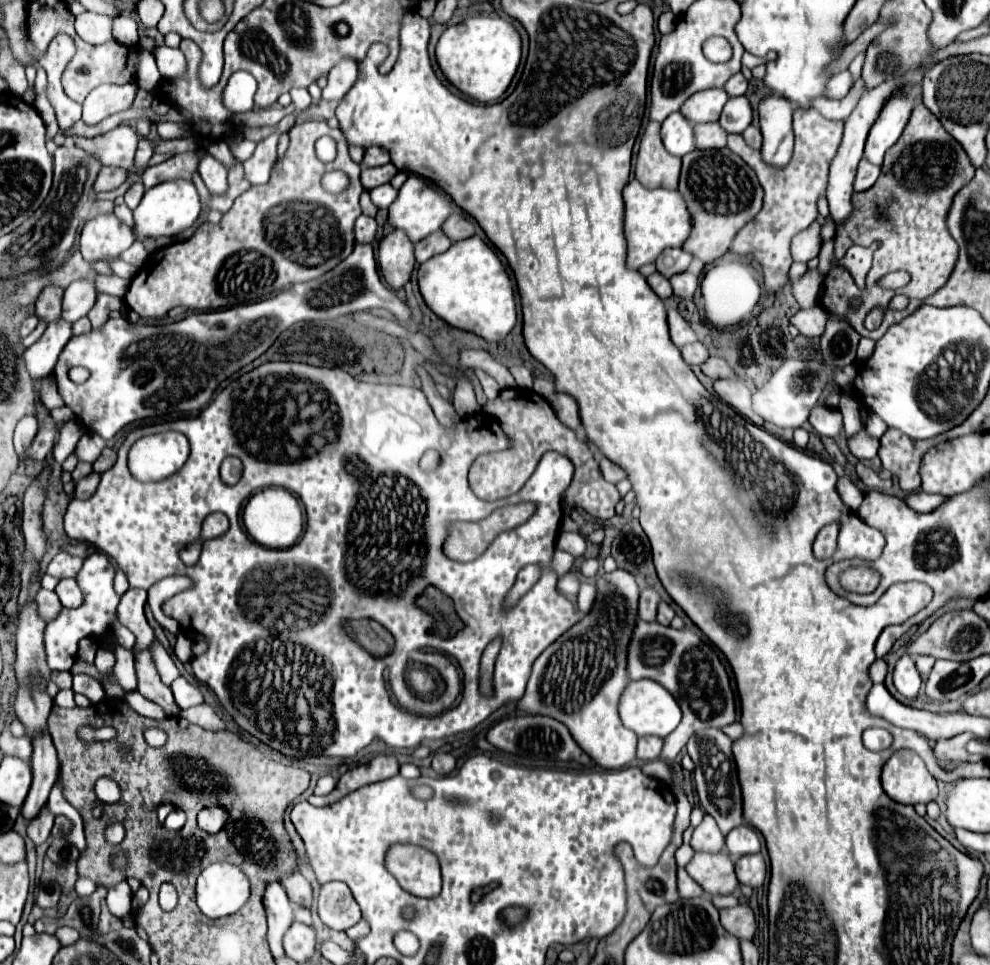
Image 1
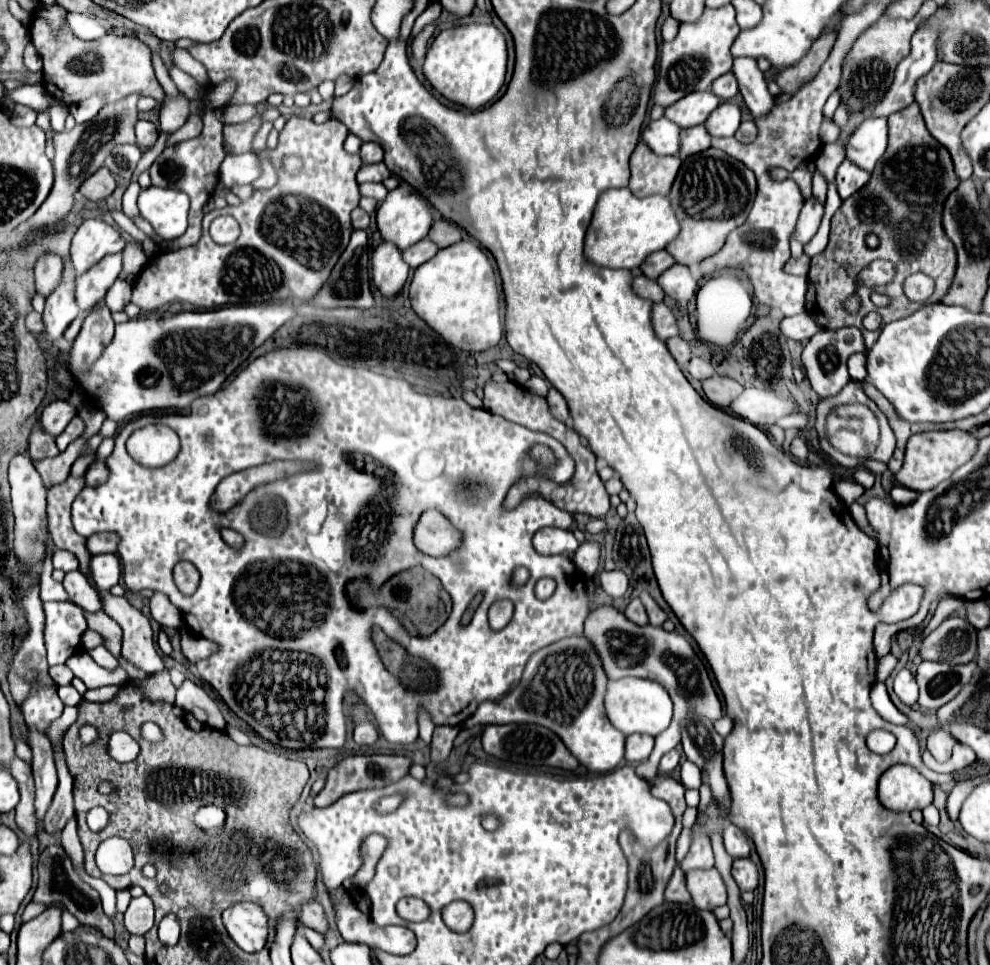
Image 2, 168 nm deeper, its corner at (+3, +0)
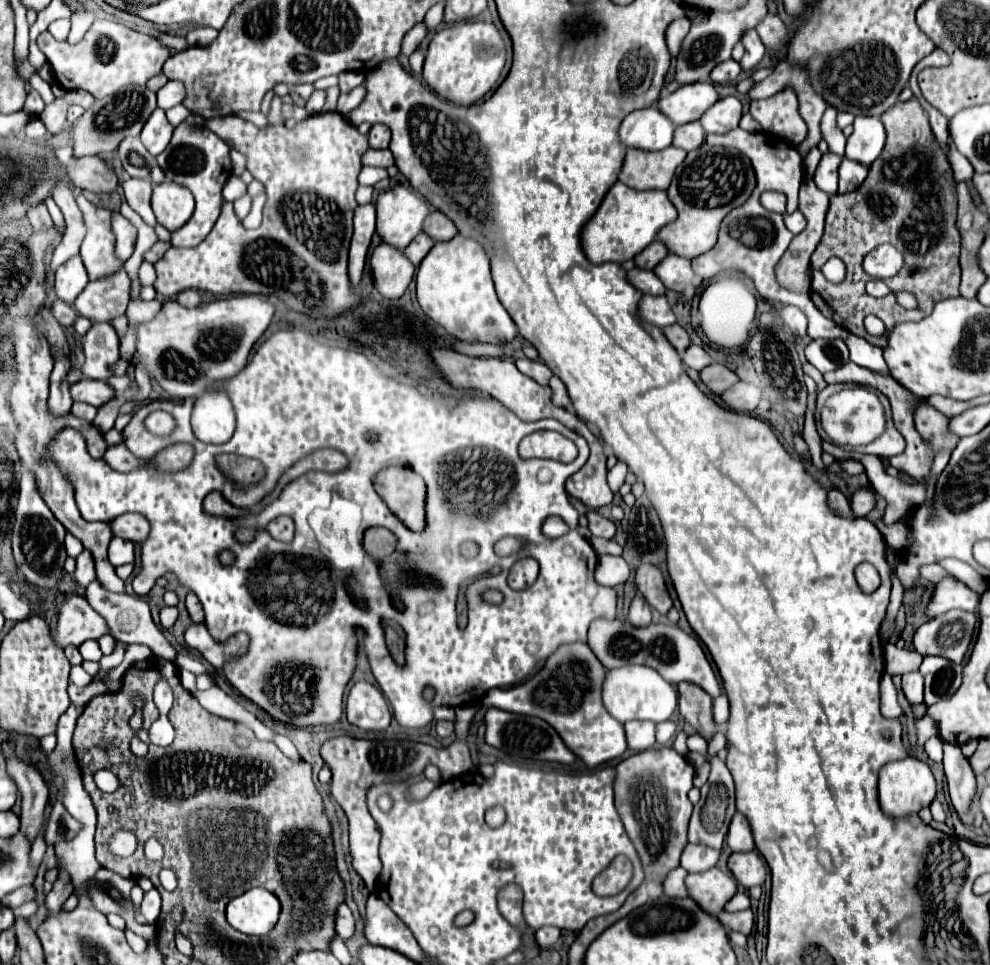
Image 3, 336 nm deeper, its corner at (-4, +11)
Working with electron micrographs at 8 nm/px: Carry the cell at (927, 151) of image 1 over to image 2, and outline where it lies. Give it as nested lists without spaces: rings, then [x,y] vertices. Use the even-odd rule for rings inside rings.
[[[910,104],[908,108],[894,112],[888,116],[888,148],[884,156],[878,160],[870,182],[860,188],[860,192],[852,194],[842,202],[838,212],[832,216],[830,242],[826,250],[812,258],[810,274],[808,274],[808,294],[806,294],[806,310],[810,316],[824,328],[838,330],[842,326],[856,326],[864,334],[866,348],[874,344],[878,338],[876,332],[868,332],[862,326],[862,318],[876,310],[882,316],[882,324],[904,318],[916,310],[910,310],[912,302],[906,298],[902,284],[914,274],[922,272],[936,282],[936,290],[930,296],[930,302],[940,302],[940,298],[948,292],[954,270],[956,270],[956,250],[950,238],[942,228],[942,206],[952,190],[956,190],[960,178],[952,168],[952,158],[948,150],[938,144],[938,140],[928,132],[924,118],[920,114],[918,104]],[[874,232],[880,238],[880,246],[870,250],[864,244],[864,236]],[[874,260],[890,260],[896,268],[896,276],[890,284],[880,288],[880,294],[892,298],[888,310],[880,310],[870,302],[870,288],[860,286],[856,282],[858,274]],[[858,294],[862,300],[862,310],[858,314],[848,314],[842,310],[842,302],[850,296]]]

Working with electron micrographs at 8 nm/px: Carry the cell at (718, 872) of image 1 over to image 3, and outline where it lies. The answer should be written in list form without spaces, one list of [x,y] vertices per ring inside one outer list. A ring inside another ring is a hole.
[[[713,867],[703,873],[691,873],[687,877],[687,891],[705,913],[717,917],[725,903],[737,893],[737,883],[729,871]]]

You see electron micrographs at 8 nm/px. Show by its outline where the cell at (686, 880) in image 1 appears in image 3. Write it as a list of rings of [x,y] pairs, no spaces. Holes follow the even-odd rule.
[[[675,867],[663,881],[663,893],[667,897],[687,897],[685,877],[687,877],[687,871],[683,867]]]

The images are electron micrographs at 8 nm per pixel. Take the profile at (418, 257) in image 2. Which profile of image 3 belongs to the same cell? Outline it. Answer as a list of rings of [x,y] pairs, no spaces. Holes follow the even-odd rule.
[[[419,233],[419,237],[415,237],[415,241],[411,241],[411,245],[403,253],[409,261],[413,261],[415,267],[419,267],[419,263],[423,261],[423,257],[429,253],[429,249],[433,245],[435,245],[435,241],[431,237],[427,237],[425,233]]]

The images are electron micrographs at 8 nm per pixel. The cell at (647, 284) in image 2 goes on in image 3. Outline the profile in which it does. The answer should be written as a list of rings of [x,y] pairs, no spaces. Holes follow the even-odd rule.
[[[631,269],[627,271],[627,281],[631,281],[631,285],[647,295],[665,295],[665,287],[663,283],[655,277],[653,271],[645,271],[645,269]]]

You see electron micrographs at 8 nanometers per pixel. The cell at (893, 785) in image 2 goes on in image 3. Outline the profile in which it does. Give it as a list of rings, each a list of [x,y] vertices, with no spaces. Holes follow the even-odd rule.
[[[915,755],[887,763],[879,773],[879,803],[885,815],[899,819],[913,813],[919,813],[923,807],[929,807],[935,799],[935,777],[927,763],[919,761]]]

